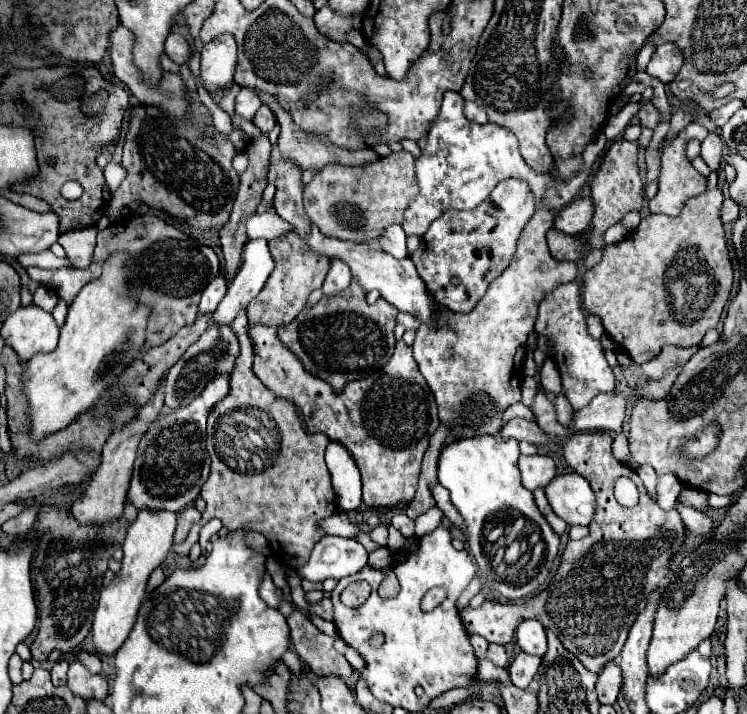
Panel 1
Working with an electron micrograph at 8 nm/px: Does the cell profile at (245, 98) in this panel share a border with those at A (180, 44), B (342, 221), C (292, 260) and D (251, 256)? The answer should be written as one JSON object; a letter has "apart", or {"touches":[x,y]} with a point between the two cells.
{"A":"apart","B":"apart","C":"apart","D":"apart"}

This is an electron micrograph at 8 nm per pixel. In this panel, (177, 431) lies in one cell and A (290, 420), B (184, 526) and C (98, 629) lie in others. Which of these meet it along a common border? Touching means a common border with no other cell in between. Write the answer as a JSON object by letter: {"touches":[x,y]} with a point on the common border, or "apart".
{"A":{"touches":[222,399]},"B":{"touches":[184,507]},"C":{"touches":[158,509]}}

